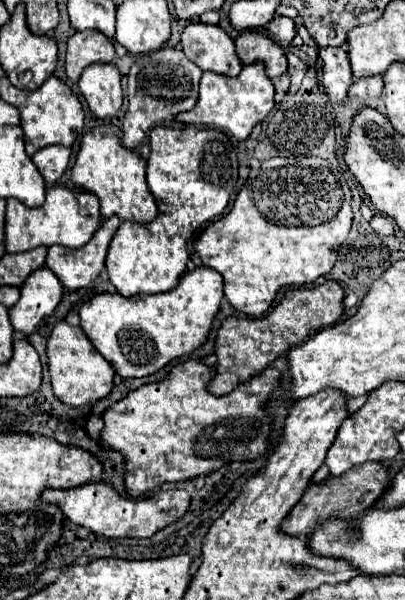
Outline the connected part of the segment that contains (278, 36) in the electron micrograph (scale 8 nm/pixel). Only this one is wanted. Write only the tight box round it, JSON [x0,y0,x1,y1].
[265,16,297,42]

